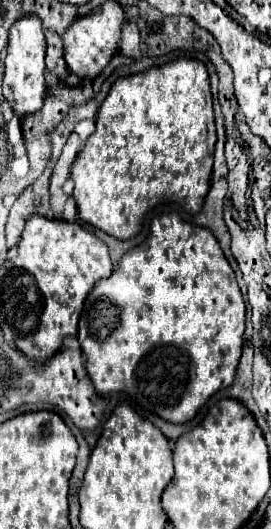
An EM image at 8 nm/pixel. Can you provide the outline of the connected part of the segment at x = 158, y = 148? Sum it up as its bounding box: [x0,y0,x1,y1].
[71,60,215,240]

